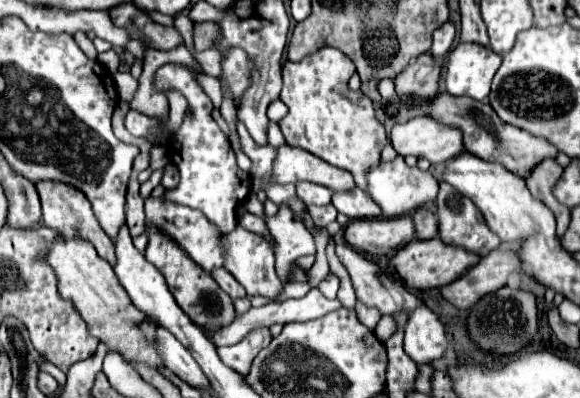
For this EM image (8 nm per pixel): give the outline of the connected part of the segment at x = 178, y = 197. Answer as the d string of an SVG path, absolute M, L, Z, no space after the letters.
M166 63L156 73L156 87L160 91L166 91L168 87L176 87L186 95L188 107L192 109L192 115L184 117L182 129L174 137L174 145L172 145L174 155L170 157L172 163L178 167L180 185L174 191L166 191L166 199L202 211L222 231L230 233L230 229L238 225L236 209L250 193L251 185L242 185L242 182L250 178L250 174L236 165L236 157L230 147L230 141L214 121L212 101L198 85L194 69L180 63Z

